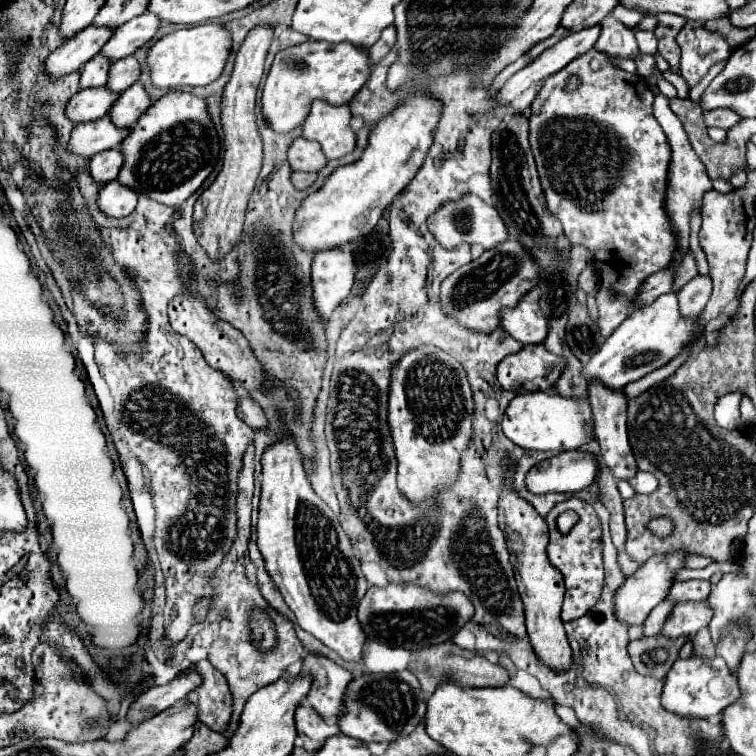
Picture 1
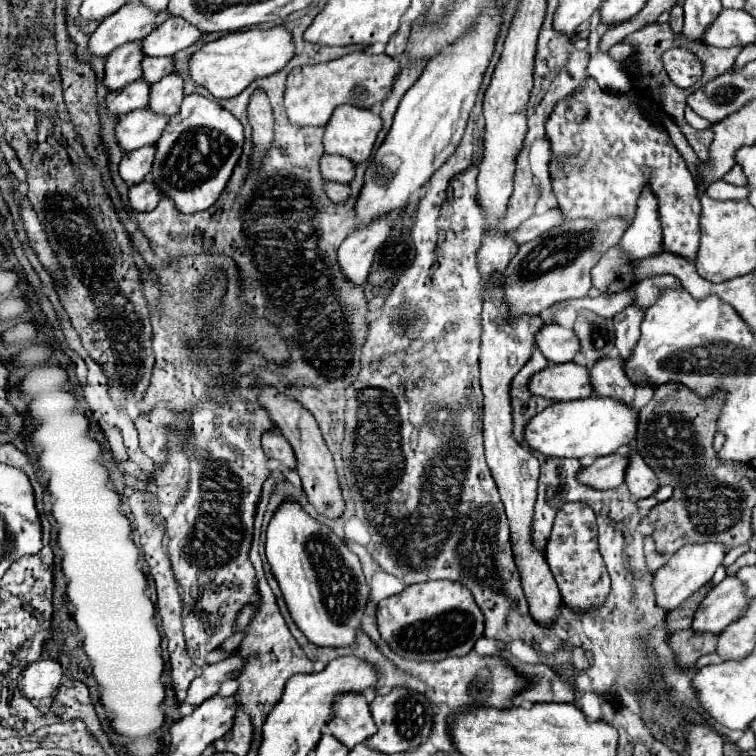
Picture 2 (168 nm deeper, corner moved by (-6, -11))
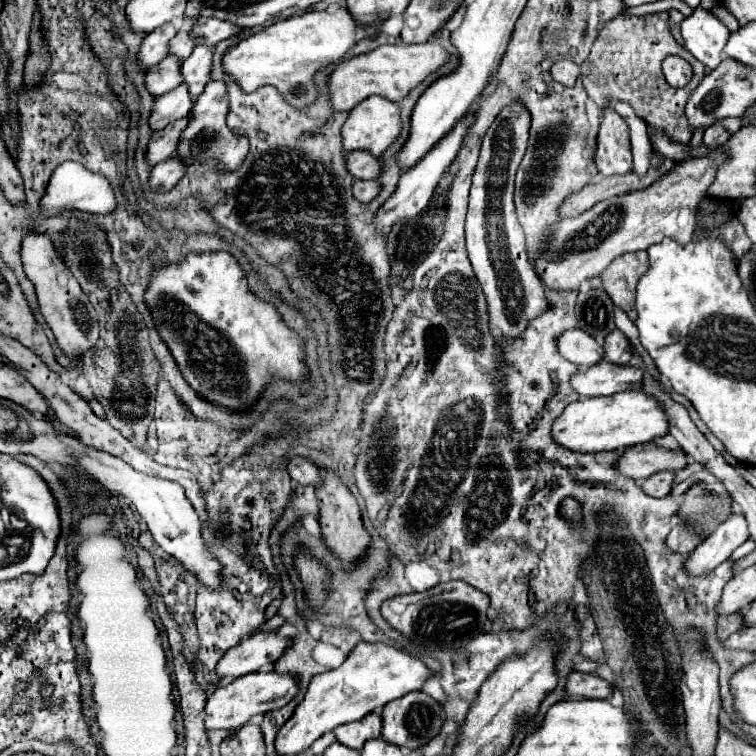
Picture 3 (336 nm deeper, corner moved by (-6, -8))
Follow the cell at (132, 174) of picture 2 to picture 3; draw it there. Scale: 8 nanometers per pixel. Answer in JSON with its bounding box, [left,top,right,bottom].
[145,118,187,166]

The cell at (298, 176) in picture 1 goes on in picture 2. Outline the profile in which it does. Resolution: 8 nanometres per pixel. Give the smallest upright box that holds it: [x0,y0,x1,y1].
[327,181,351,203]

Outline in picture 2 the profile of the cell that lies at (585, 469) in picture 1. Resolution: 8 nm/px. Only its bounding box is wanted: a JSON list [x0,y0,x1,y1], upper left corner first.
[579,451,629,489]

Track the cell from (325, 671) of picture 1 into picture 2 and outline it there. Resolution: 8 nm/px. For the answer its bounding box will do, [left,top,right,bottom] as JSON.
[327,695,377,749]

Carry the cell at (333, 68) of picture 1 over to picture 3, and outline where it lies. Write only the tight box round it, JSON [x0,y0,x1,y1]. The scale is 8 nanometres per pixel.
[327,44,447,112]

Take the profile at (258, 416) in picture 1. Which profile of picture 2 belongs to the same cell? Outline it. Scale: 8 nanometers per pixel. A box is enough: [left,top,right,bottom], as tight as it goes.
[263,431,297,469]

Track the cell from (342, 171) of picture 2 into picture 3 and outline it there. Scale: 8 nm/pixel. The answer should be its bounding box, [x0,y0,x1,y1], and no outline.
[345,150,379,180]

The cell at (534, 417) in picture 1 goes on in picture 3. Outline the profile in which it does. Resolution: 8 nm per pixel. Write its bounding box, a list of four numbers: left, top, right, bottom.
[551,390,667,452]

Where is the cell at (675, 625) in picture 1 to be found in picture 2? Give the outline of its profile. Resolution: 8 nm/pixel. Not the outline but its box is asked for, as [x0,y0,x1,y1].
[693,577,749,633]

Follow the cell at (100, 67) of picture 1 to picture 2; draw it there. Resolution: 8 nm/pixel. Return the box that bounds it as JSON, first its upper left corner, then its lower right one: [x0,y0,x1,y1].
[103,41,143,89]

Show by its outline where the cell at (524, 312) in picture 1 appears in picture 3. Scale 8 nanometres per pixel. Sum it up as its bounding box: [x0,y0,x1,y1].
[557,328,603,368]

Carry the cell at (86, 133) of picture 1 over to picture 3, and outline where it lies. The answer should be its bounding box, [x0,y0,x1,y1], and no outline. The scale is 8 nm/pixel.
[149,86,193,130]

